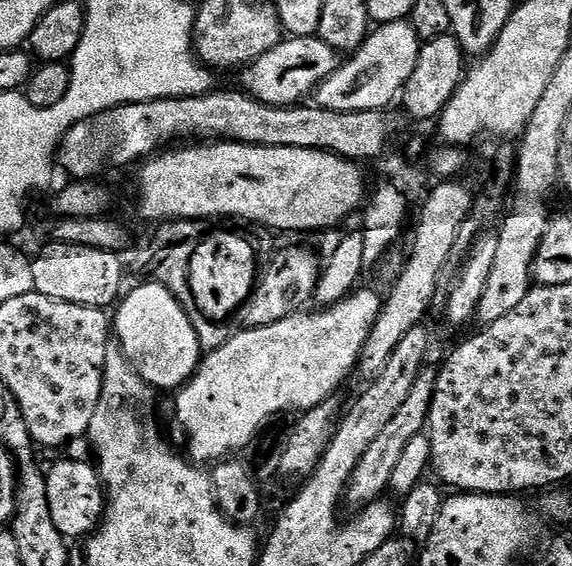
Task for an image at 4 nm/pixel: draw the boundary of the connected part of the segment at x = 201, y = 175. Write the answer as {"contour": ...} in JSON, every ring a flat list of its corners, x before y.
{"contour":[[209,140,204,144,166,149,148,159,141,168,141,183,137,186,141,199,137,206,142,216,152,224,160,224,166,219,246,218,273,230,325,230,358,209,357,214,367,198,362,167,326,150,267,148,228,140]]}

